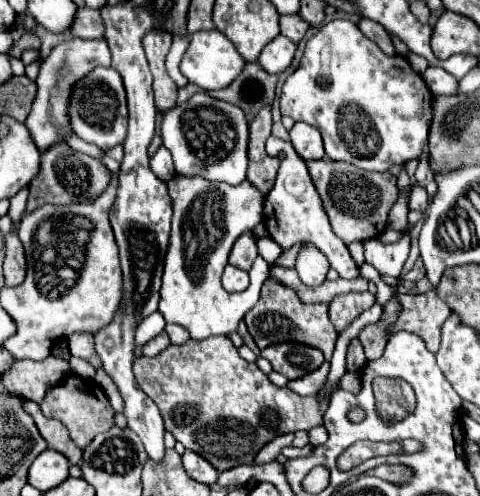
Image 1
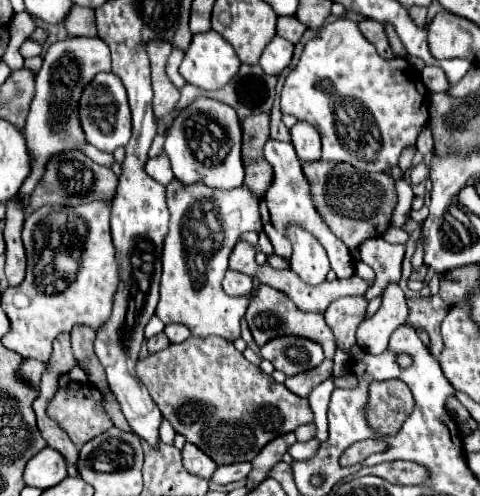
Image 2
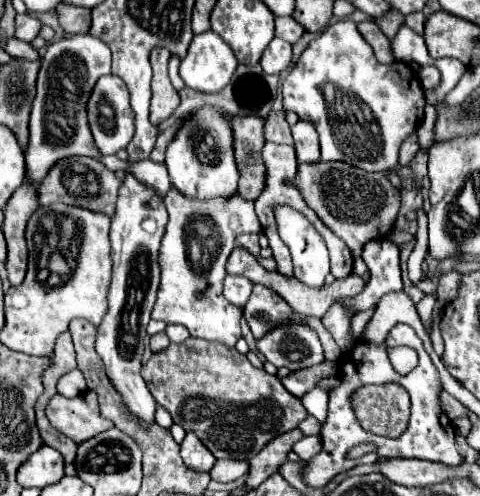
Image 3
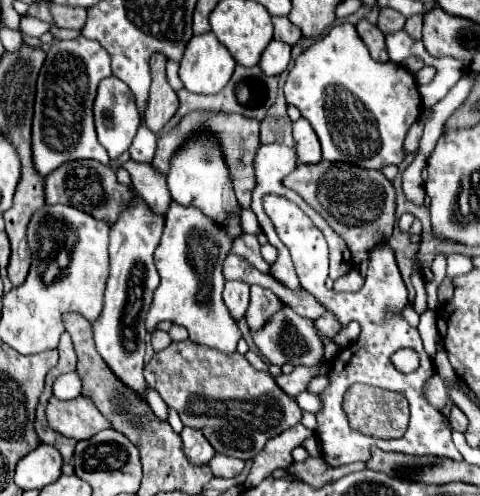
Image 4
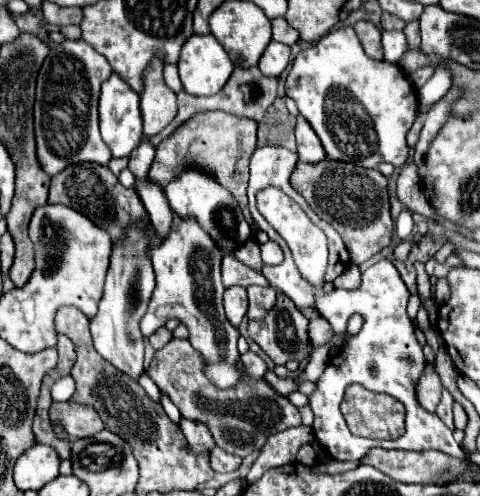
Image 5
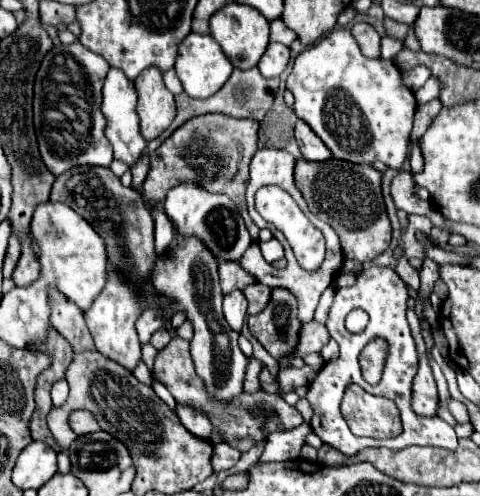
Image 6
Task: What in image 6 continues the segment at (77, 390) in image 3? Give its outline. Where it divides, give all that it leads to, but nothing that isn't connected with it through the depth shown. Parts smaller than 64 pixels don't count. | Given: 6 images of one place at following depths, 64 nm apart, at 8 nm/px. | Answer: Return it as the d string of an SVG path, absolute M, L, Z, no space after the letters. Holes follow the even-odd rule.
M65 379L54 383L50 391L53 406L62 406L66 402L66 398L68 398L68 392L70 392L70 386L68 386Z

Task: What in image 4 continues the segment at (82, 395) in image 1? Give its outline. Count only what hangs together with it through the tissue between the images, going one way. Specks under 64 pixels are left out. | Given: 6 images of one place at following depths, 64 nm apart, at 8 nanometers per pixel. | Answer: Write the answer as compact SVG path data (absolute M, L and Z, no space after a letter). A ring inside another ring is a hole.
M78 396L74 400L52 398L46 406L46 418L56 432L74 440L86 440L110 428L110 422L98 412L88 396Z

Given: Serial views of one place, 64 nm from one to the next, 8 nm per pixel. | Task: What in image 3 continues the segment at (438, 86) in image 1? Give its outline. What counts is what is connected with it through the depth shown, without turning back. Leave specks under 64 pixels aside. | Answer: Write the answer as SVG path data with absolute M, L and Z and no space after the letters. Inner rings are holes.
M436 66L420 68L420 80L426 90L434 90L440 84L440 70Z

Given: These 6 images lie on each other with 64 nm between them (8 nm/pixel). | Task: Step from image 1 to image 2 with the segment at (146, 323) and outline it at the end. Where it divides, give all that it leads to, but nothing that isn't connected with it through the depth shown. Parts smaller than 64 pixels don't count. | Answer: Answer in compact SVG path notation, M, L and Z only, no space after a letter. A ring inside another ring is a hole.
M152 316L144 328L146 328L146 330L144 330L144 338L148 340L148 338L152 338L152 336L160 334L160 332L164 330L165 325L164 322L158 318L158 316Z

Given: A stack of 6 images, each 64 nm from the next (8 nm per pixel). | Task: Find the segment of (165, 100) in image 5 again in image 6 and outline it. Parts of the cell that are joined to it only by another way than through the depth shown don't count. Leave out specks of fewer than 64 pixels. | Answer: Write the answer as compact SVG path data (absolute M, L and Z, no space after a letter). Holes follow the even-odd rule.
M156 66L146 68L134 82L138 92L138 116L144 140L160 136L176 116L174 94L166 90L162 72Z

